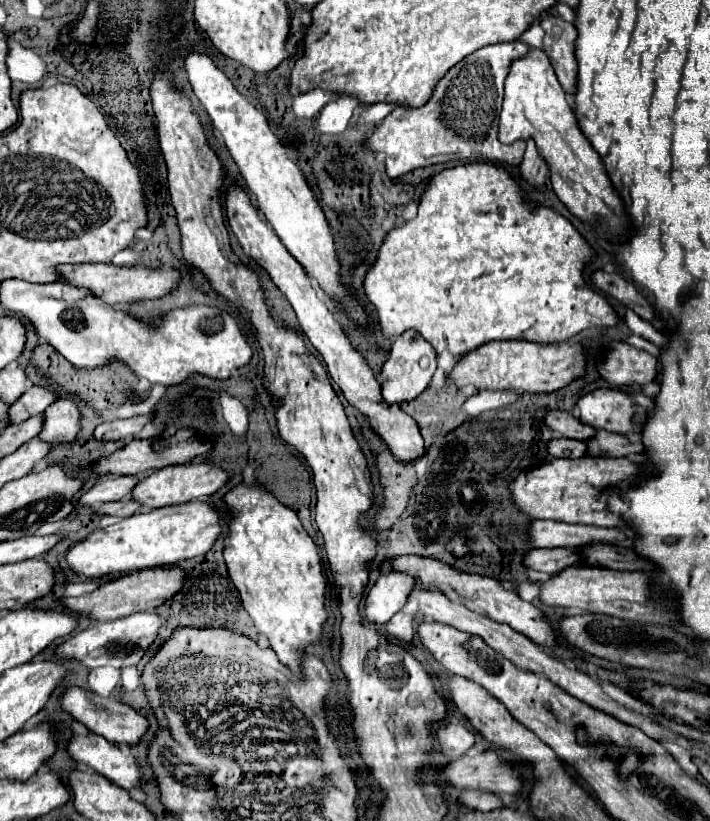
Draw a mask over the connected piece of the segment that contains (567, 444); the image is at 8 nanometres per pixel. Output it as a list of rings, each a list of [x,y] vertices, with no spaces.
[[[550,439],[546,443],[546,451],[552,457],[582,457],[586,455],[586,443],[576,439]]]

